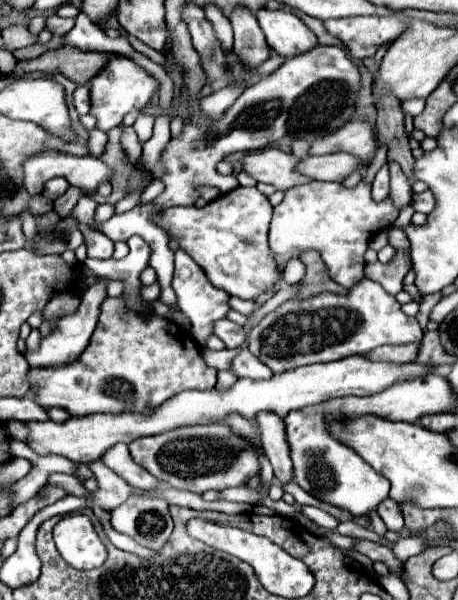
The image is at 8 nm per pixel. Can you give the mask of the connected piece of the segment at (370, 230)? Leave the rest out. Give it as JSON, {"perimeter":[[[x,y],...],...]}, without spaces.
{"perimeter":[[[364,178],[354,188],[346,188],[340,182],[310,182],[310,184],[294,186],[284,192],[284,200],[274,208],[268,238],[280,270],[284,270],[284,264],[290,258],[298,258],[302,250],[314,248],[320,252],[328,276],[340,286],[352,288],[364,278],[364,252],[368,248],[368,240],[372,240],[378,232],[390,228],[396,218],[398,218],[398,208],[394,206],[394,202],[390,198],[376,202],[371,195],[371,184],[368,184]]]}

